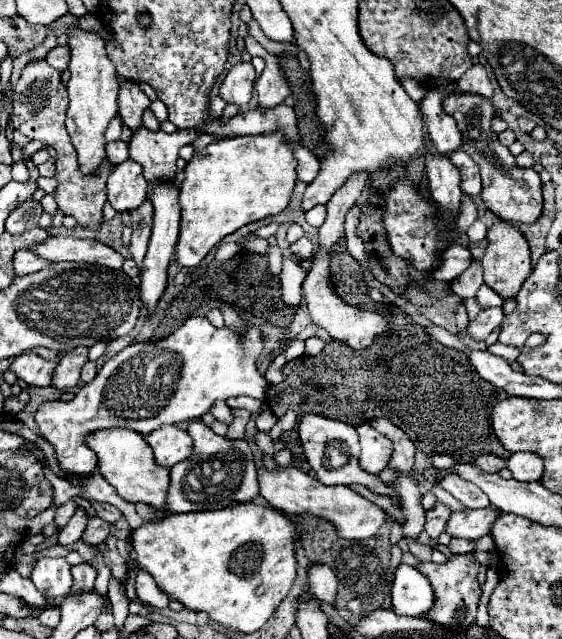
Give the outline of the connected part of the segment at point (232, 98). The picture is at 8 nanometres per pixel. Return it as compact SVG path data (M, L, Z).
M239 63L223 79L223 83L219 87L219 97L225 103L233 103L241 109L249 103L249 99L253 95L255 79L257 79L257 75L255 75L253 65L251 63Z

